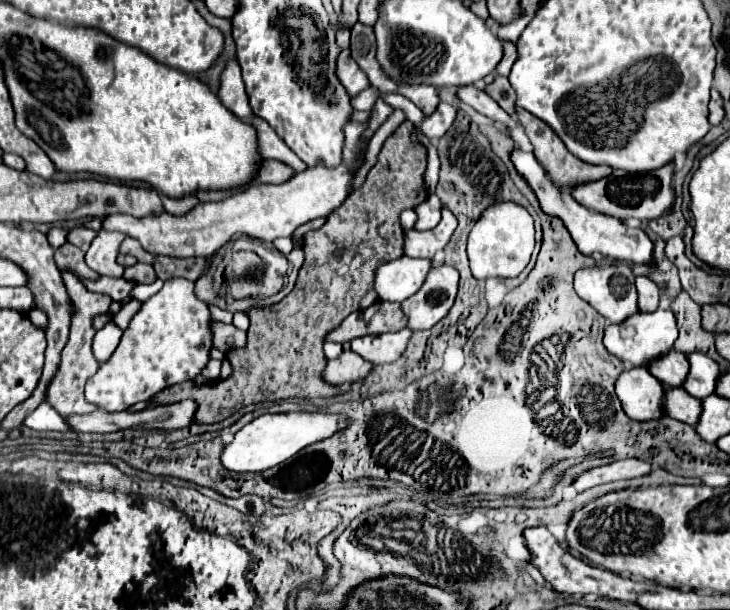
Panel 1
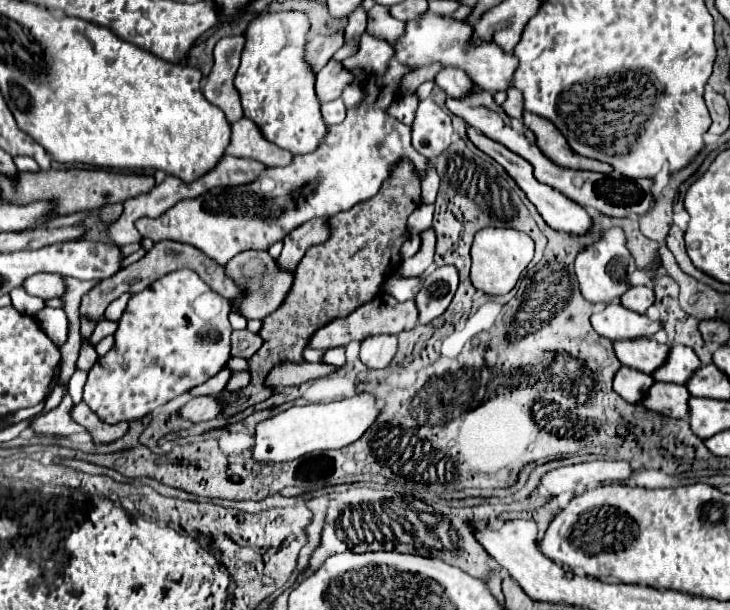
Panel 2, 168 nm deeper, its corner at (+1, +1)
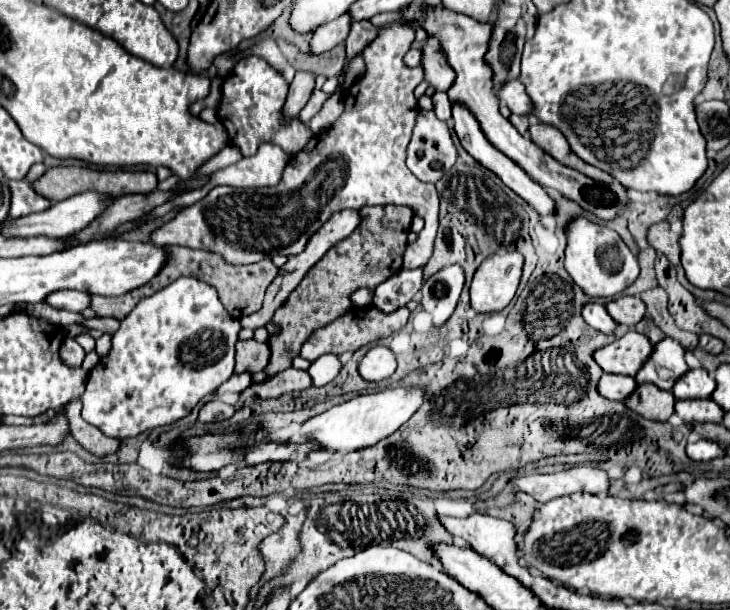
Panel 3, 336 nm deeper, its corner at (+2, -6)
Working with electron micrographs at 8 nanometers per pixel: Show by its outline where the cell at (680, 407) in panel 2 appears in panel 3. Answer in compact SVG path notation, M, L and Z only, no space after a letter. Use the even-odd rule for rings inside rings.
M638 384L638 388L626 398L624 402L632 412L648 418L648 420L658 420L664 422L670 418L674 412L676 398L672 392L660 390L658 386L652 384Z

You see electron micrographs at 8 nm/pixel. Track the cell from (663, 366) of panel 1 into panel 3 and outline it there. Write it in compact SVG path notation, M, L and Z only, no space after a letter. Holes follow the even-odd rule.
M630 330L626 336L618 338L616 342L598 348L592 354L592 358L604 372L636 376L642 364L650 358L652 350L654 348L644 334Z

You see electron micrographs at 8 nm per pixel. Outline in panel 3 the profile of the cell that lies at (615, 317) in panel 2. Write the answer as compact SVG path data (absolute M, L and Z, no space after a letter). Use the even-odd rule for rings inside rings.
M596 302L584 304L582 318L584 318L584 320L586 320L586 324L590 324L594 330L604 332L604 334L612 334L614 326L616 326L616 322L608 316L606 308L604 308L602 304L596 304Z

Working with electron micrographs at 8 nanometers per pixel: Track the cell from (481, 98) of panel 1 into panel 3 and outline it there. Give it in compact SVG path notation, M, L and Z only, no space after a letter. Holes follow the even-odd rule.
M432 42L422 48L422 64L420 64L420 66L424 68L424 80L426 80L430 86L434 86L436 90L446 92L446 90L452 86L452 82L454 82L454 72L452 72L452 68L448 66L444 54L442 54L442 52L438 50L438 46L434 46Z

